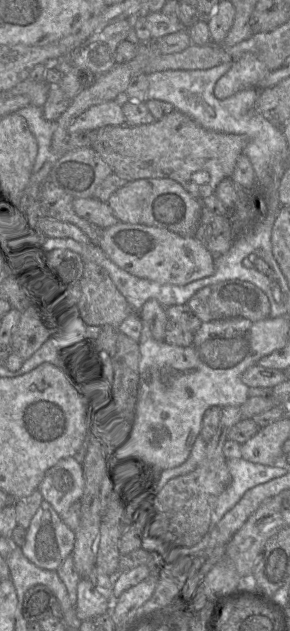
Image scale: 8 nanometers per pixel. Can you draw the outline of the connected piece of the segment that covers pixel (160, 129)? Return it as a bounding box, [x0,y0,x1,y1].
[91,109,247,200]

